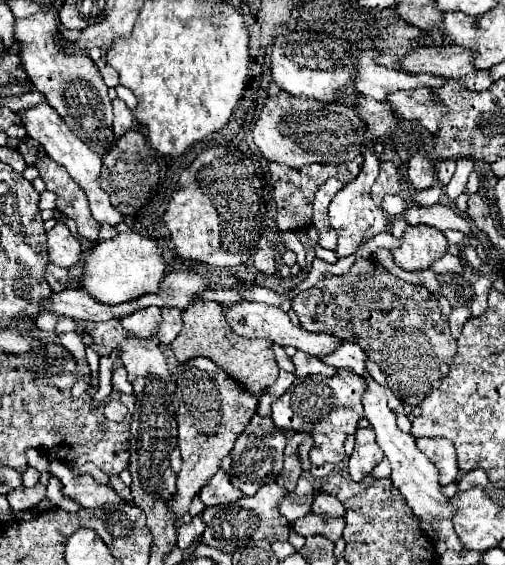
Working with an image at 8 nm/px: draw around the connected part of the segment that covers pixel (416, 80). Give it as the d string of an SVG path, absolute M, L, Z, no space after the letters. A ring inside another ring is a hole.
M370 55L358 57L356 61L356 77L354 91L366 97L374 97L384 101L388 93L408 89L408 87L438 87L446 79L438 79L434 75L406 75L404 71L396 71L380 65Z

